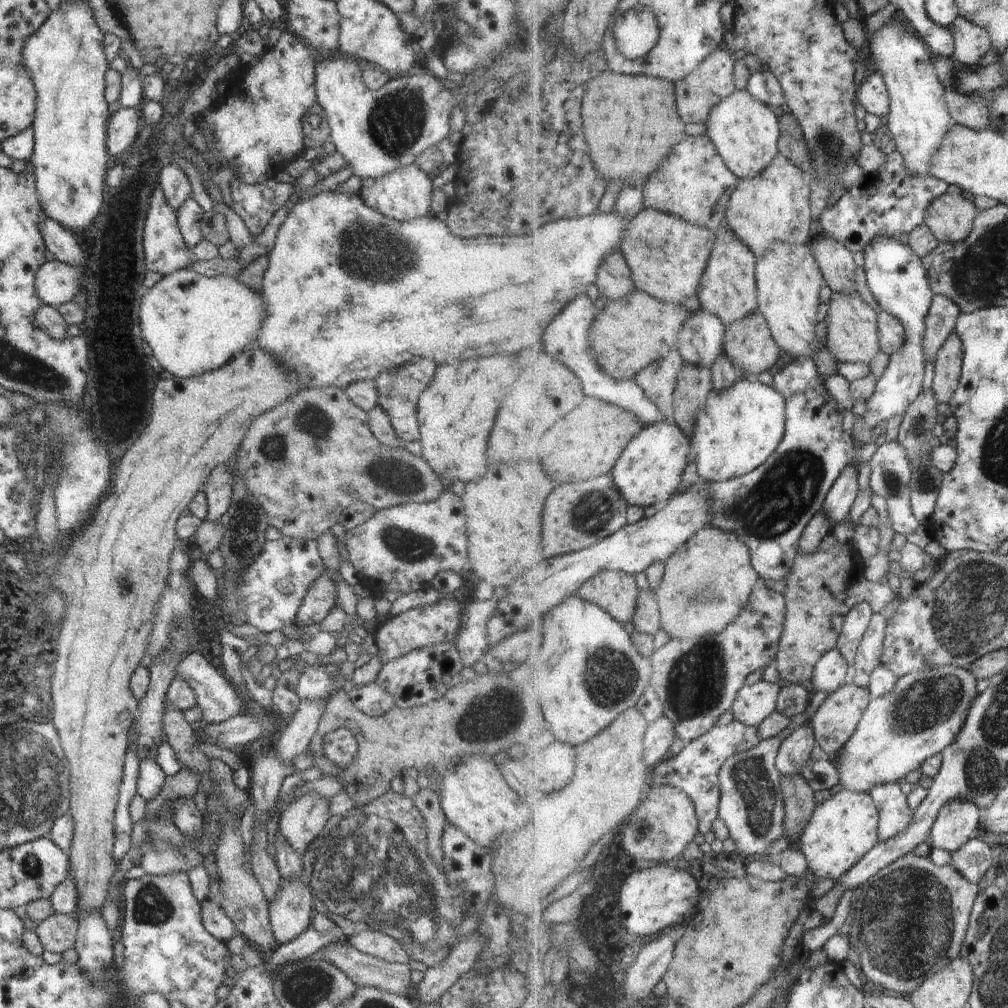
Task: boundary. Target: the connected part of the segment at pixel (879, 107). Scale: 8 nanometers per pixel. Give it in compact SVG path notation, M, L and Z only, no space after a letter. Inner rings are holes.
M870 70L857 92L857 98L868 113L880 118L891 114L891 92L880 70Z

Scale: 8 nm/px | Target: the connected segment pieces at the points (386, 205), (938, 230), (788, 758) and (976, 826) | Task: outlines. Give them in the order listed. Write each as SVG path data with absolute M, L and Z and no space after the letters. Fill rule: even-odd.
M412 163L397 168L388 175L382 175L379 179L363 180L359 194L369 207L380 211L381 215L397 221L407 221L432 214L430 208L432 190L431 179L415 163Z
M943 194L930 206L926 224L942 243L959 243L971 234L975 220L981 213L973 197Z
M806 722L794 730L781 746L777 765L783 776L802 774L804 767L813 758L812 752L816 748L818 740L813 725L809 723Z
M952 800L940 811L930 834L930 842L952 854L978 836L982 822L980 807L975 802Z

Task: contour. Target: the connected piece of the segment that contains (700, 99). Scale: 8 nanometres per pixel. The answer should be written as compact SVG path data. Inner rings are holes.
M722 47L713 52L696 72L692 72L692 76L686 76L686 80L678 82L678 104L680 104L680 114L684 112L686 124L694 124L694 120L708 122L715 106L722 99L738 91L736 78L734 78L734 66L736 66L734 52L727 47Z

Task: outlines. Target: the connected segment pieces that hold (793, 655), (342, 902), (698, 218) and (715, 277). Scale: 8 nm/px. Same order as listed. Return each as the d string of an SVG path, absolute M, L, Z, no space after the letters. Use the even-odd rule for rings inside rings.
M830 533L816 552L808 554L799 550L794 571L787 576L787 589L784 594L788 603L787 626L785 628L779 659L776 665L788 684L804 684L815 676L815 668L827 652L834 650L840 640L846 614L851 614L860 603L873 598L872 605L876 613L884 610L894 602L896 594L888 584L880 584L860 574L846 582L846 564L855 563L850 556L858 554L853 539L842 544L834 533Z
M392 790L385 792L382 797L378 797L363 808L352 808L342 815L332 815L327 820L324 830L312 841L307 851L301 856L303 862L303 873L301 881L310 889L314 897L314 913L323 913L342 929L347 941L350 936L367 929L376 929L376 932L385 933L399 941L400 946L407 952L410 959L418 960L426 964L428 968L437 967L451 953L451 950L458 944L458 927L466 923L464 914L466 899L460 897L461 890L456 885L451 885L445 872L439 867L427 851L427 824L422 813L416 808L416 802L402 793L398 794Z
M708 134L688 136L688 140L682 140L682 144L676 146L676 152L668 156L664 168L660 168L656 176L652 176L652 184L644 188L646 206L656 210L668 210L694 224L718 230L728 216L730 200L734 198L740 181L741 178L728 168L728 164L724 162L722 154L716 150ZM710 212L712 212L712 220L710 220Z
M728 228L715 232L720 238L711 254L711 262L703 274L702 288L699 290L700 302L704 309L718 315L725 325L738 323L759 310L759 278L757 254L748 243Z

